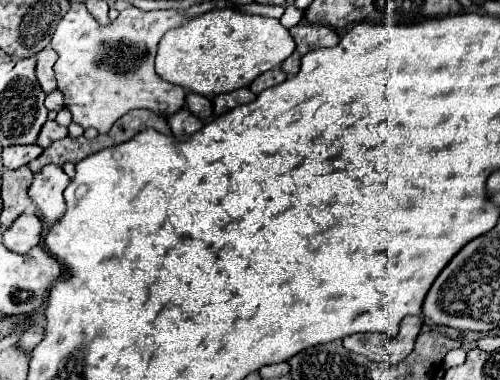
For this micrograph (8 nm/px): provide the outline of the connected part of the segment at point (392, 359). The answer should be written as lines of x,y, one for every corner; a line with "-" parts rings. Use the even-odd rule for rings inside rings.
406,316
396,338
386,338
384,334
352,334
342,342
350,352
362,354
372,362
398,364
412,352
416,336
420,334
420,326
420,316

